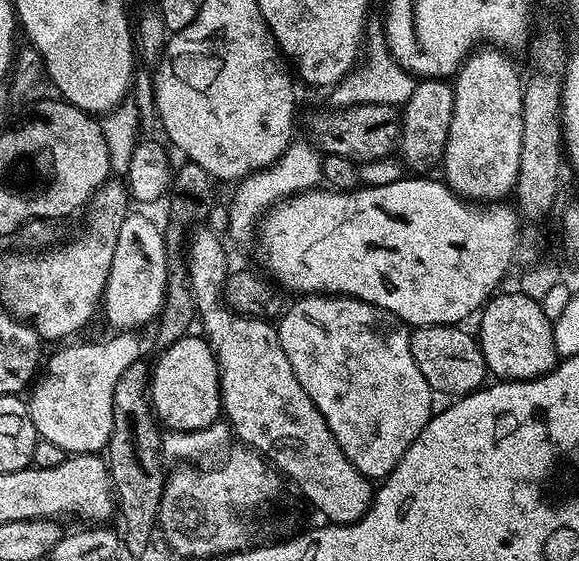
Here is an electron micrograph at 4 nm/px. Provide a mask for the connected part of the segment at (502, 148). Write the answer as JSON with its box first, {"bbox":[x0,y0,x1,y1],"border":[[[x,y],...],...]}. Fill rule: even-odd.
{"bbox":[441,45,524,201],"border":[[[494,45],[480,46],[453,76],[453,121],[449,121],[441,175],[447,186],[467,201],[503,201],[515,189],[521,156],[524,80],[507,55],[506,50]]]}

